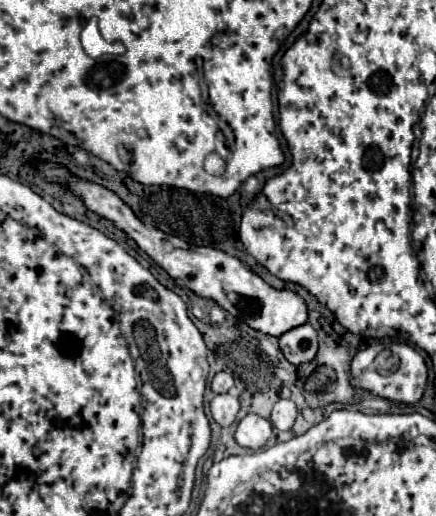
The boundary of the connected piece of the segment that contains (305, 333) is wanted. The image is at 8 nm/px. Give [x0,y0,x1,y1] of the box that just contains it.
[279,323,317,363]

